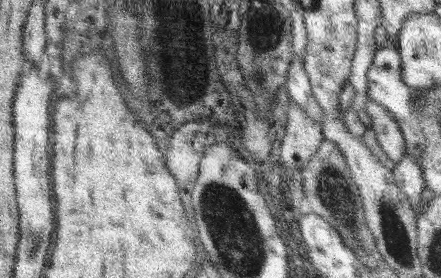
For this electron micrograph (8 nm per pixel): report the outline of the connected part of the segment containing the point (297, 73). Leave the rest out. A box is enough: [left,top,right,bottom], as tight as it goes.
[284,57,323,123]

